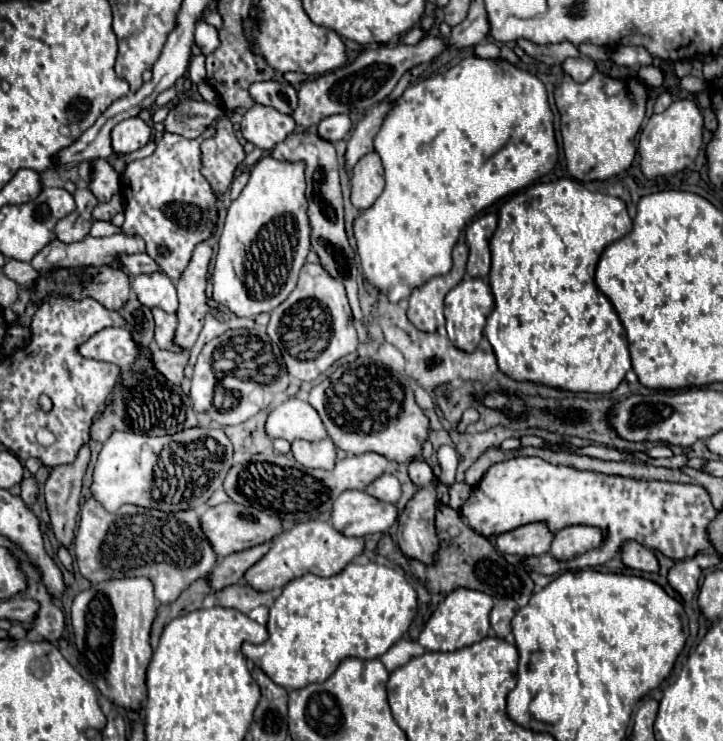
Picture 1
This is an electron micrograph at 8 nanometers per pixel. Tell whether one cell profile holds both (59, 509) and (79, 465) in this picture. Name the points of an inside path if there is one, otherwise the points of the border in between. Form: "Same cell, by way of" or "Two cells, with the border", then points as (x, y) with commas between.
Same cell, by way of (65, 487)

